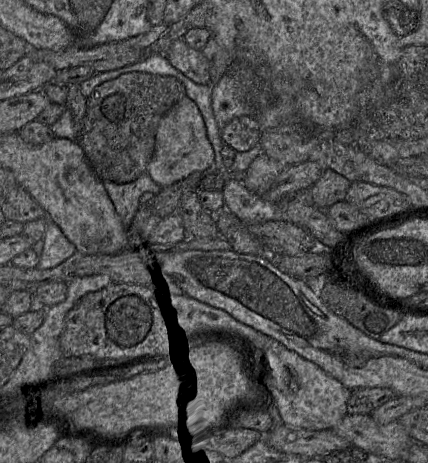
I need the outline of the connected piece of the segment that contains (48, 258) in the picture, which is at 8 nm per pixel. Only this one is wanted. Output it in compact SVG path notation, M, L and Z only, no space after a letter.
M45 217L46 230L42 238L44 242L37 269L56 267L73 256L77 251L64 235L60 227L48 217Z

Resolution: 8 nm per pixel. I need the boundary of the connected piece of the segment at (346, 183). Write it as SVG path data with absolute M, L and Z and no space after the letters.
M332 169L324 170L322 176L310 188L315 207L328 209L343 201L351 182Z

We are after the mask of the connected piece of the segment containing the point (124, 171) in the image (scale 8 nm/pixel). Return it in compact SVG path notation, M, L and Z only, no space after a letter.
M127 72L99 84L87 97L82 129L76 139L96 175L102 181L123 184L145 174L154 154L155 135L159 122L184 95L185 87L177 78L146 72Z

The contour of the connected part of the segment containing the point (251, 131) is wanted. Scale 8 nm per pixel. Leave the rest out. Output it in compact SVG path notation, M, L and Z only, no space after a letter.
M250 116L236 117L221 130L223 142L237 152L253 148L259 142L260 134L258 121Z

